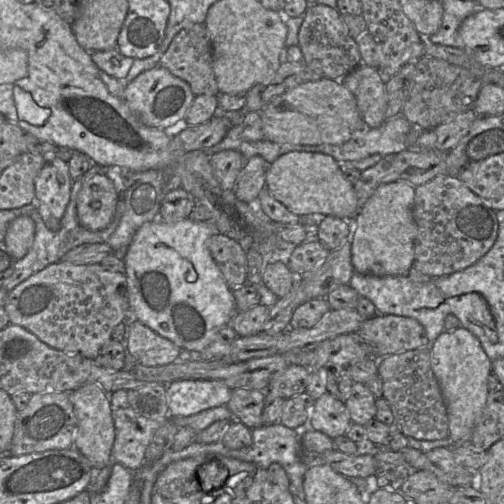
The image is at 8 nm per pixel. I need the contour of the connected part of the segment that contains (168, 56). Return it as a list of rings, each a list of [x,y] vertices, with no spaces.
[[[197,23],[178,32],[167,51],[161,57],[159,66],[187,82],[195,96],[218,95],[219,90],[212,66],[213,52],[210,34],[204,23]]]

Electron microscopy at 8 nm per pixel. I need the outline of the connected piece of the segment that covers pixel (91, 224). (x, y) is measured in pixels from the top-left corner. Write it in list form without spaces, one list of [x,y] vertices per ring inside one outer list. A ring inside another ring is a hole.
[[[105,173],[95,174],[84,182],[77,197],[77,217],[80,224],[92,231],[107,227],[112,221],[118,192]]]

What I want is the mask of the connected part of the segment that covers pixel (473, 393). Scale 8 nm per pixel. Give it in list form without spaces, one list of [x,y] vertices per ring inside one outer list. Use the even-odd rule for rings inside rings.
[[[460,327],[454,331],[444,330],[430,345],[431,366],[445,400],[449,419],[449,436],[452,446],[471,442],[476,418],[485,407],[488,376],[492,361],[485,353],[481,342],[468,329]]]

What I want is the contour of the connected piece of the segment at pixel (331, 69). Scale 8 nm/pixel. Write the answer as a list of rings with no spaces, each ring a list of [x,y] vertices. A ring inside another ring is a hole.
[[[324,4],[308,6],[299,30],[298,45],[303,53],[304,63],[323,78],[342,80],[362,63],[357,40],[349,34],[342,15],[336,8]]]

